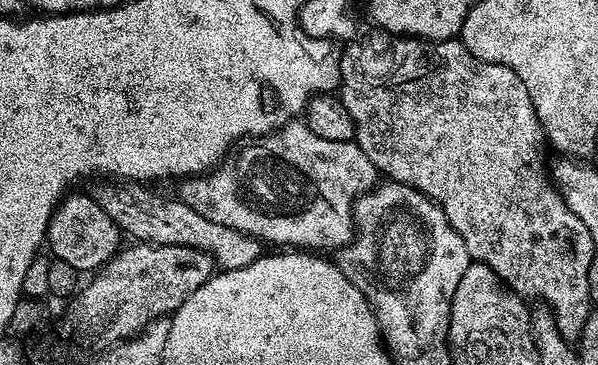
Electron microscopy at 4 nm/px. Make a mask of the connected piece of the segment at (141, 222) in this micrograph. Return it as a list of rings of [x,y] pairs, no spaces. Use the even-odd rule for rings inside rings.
[[[101,181],[91,191],[94,201],[115,221],[130,240],[157,245],[183,245],[194,247],[207,253],[220,270],[230,271],[251,265],[251,261],[261,258],[263,244],[252,235],[231,229],[227,225],[215,225],[215,221],[207,221],[207,217],[199,217],[191,205],[181,202],[180,198],[168,199],[152,186],[136,181]]]

